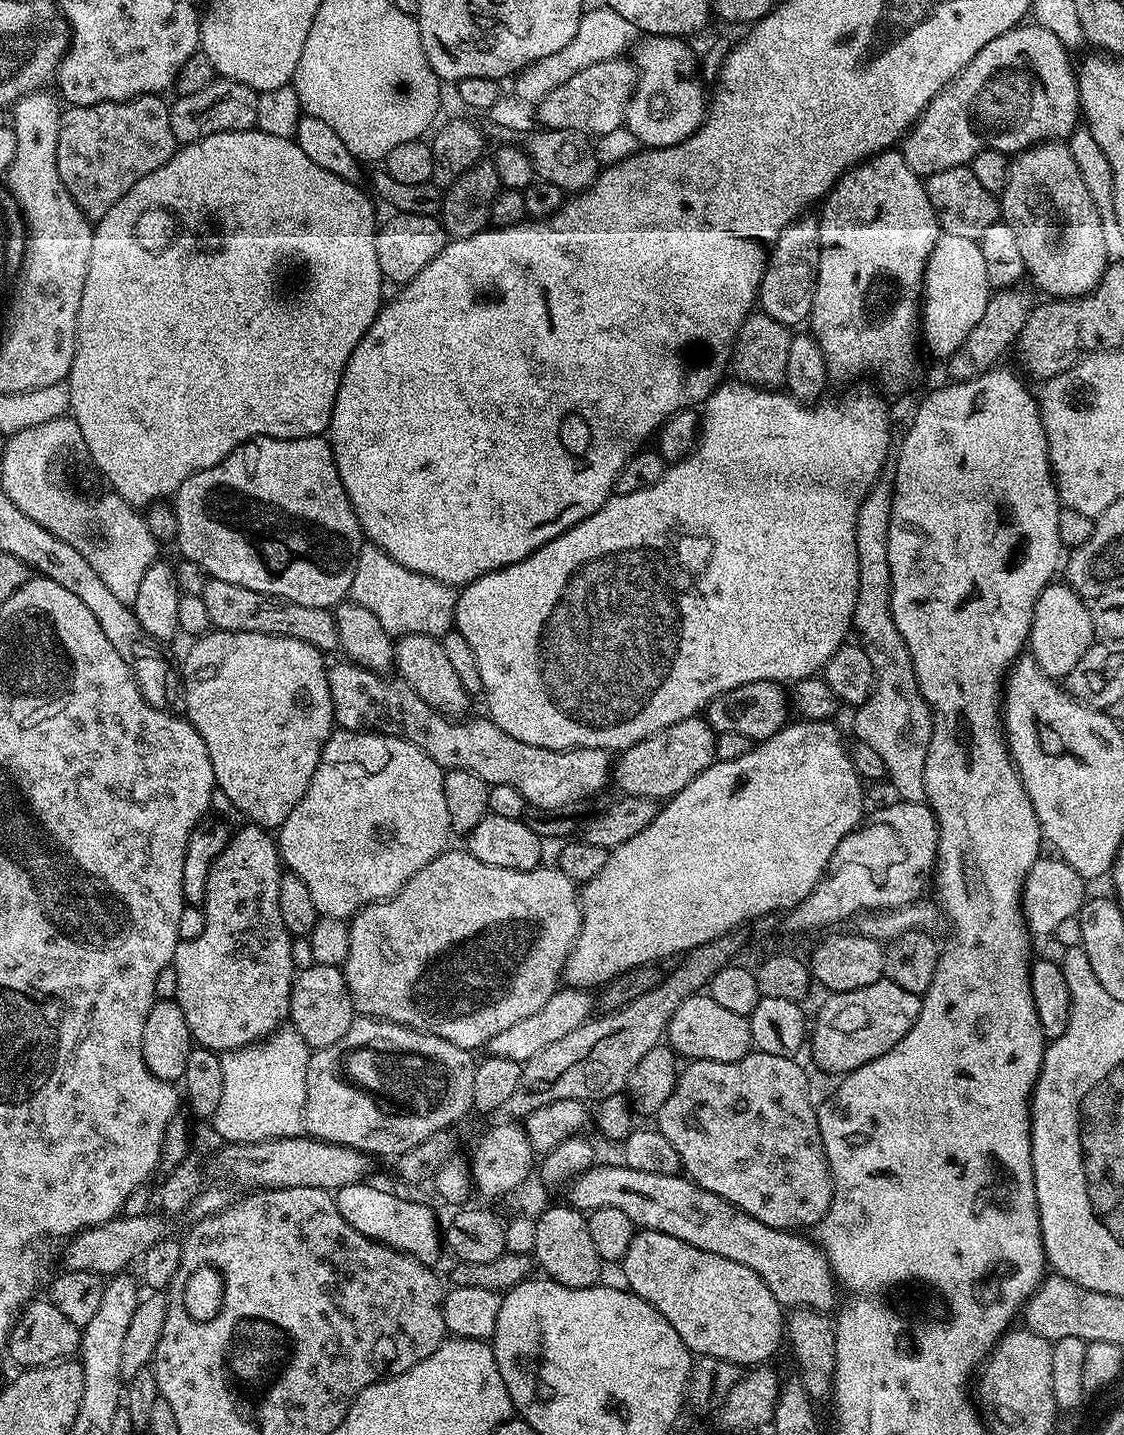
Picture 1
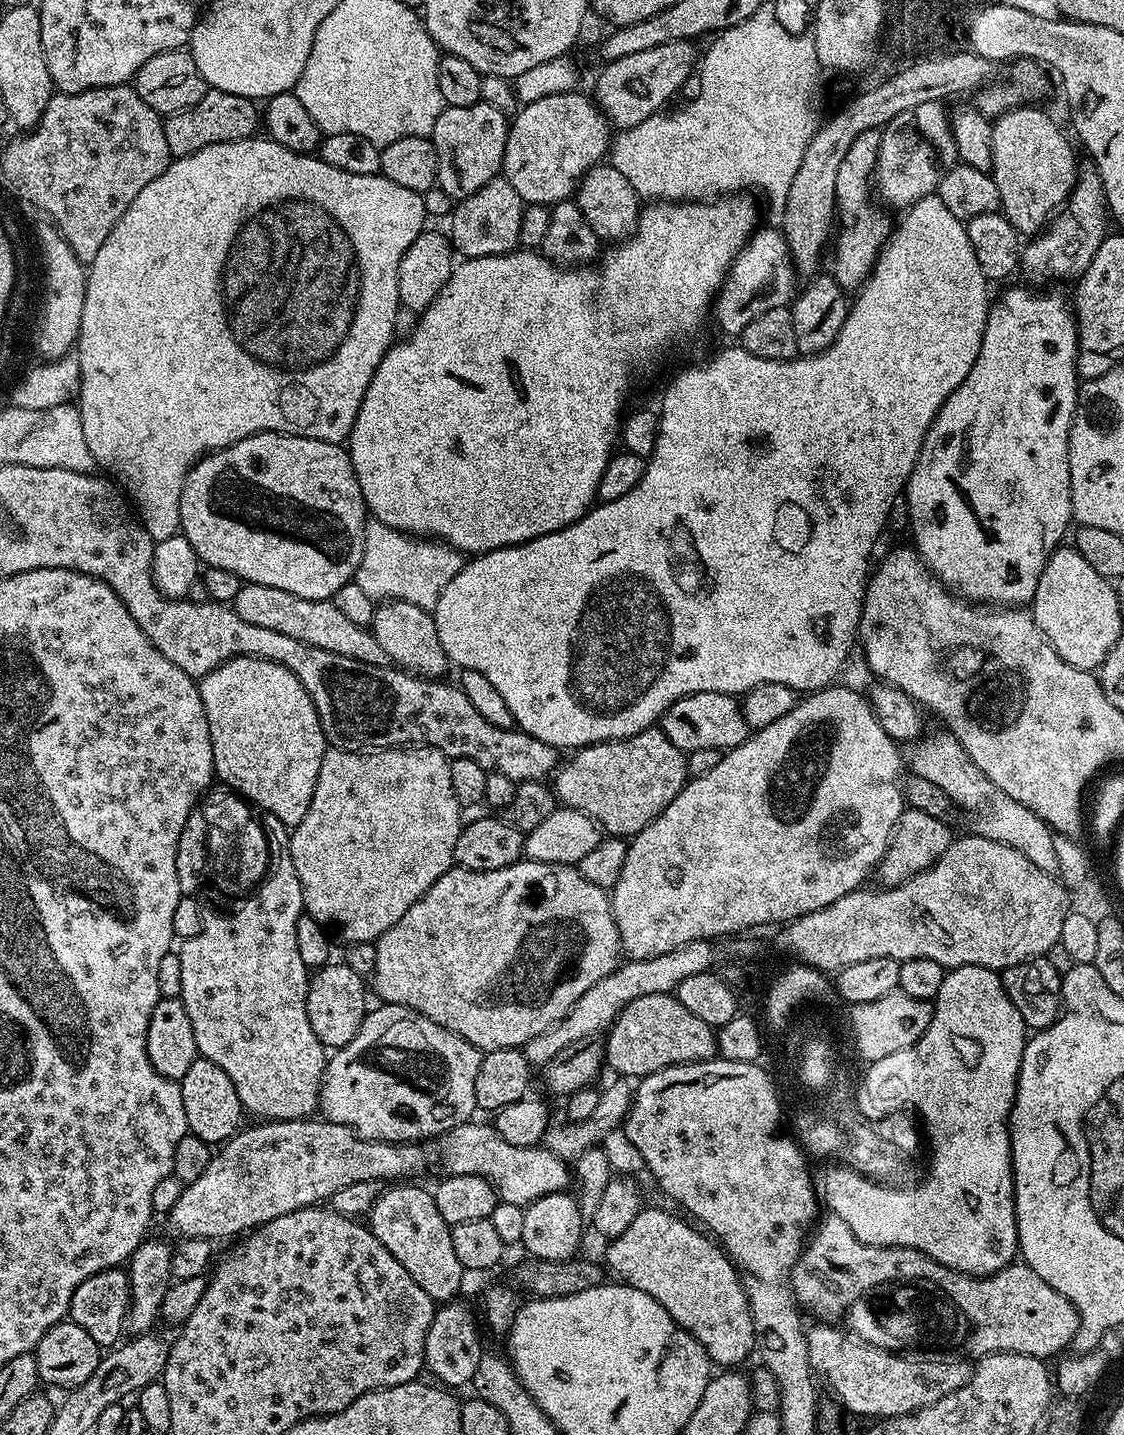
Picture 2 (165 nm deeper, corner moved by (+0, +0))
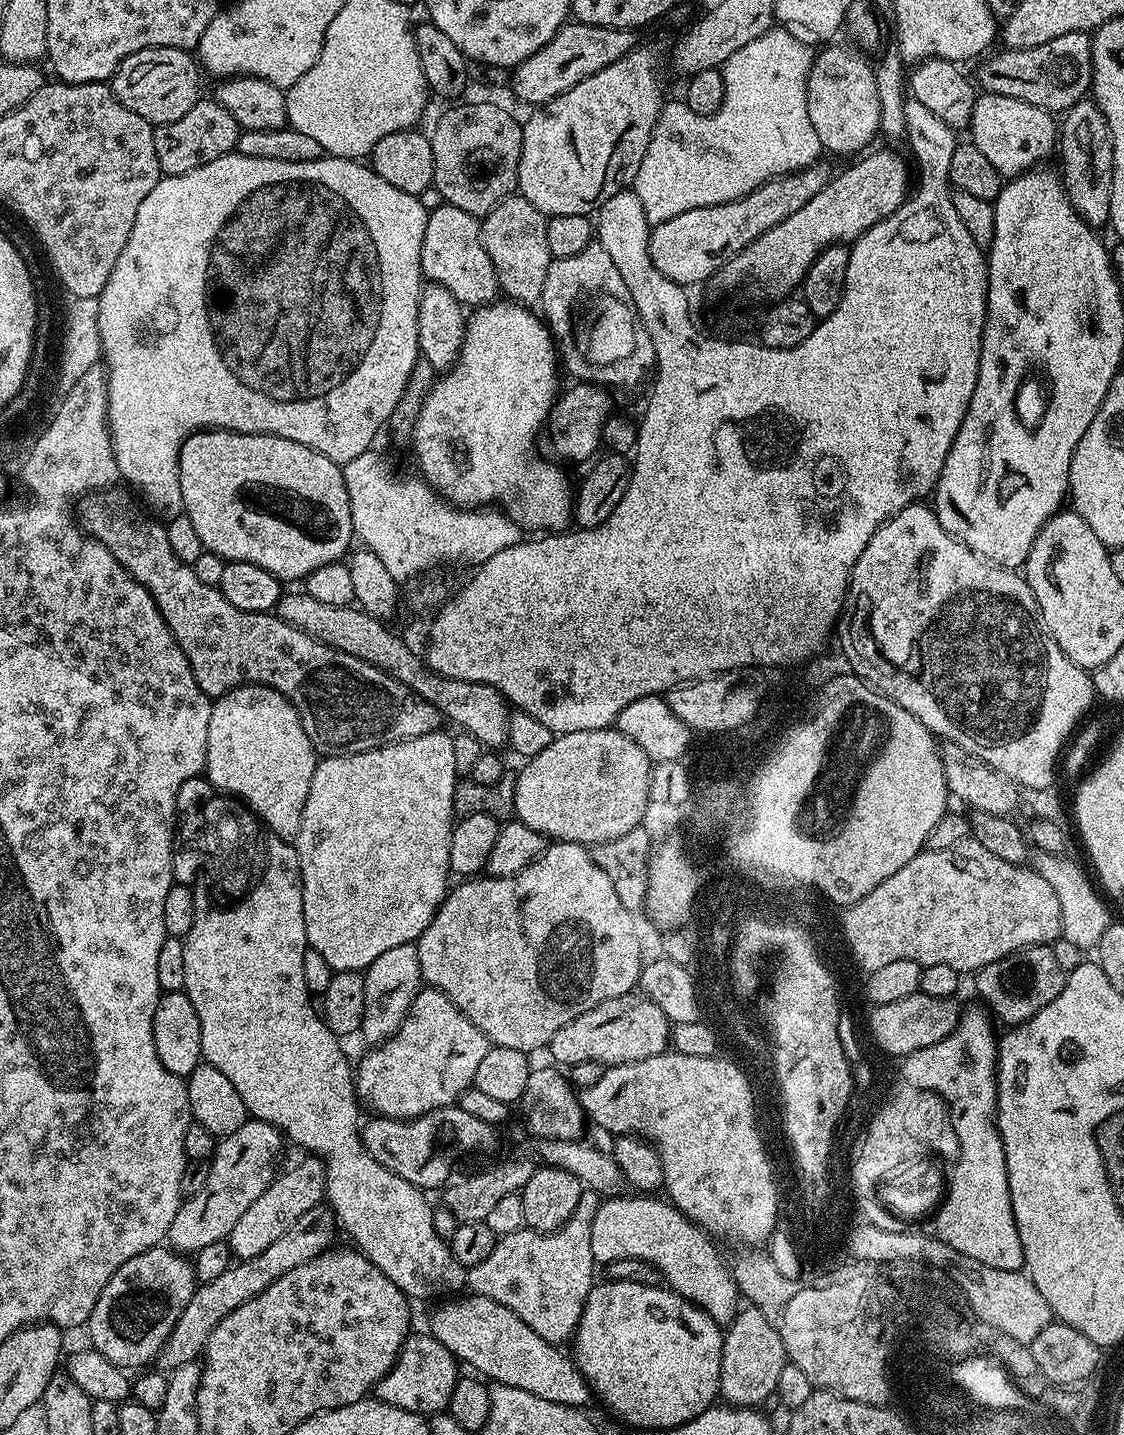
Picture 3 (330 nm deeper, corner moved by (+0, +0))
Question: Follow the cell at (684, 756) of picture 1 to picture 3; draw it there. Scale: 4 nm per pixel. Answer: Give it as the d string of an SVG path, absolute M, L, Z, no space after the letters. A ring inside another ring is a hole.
M615 726L610 728L599 728L598 730L578 730L577 732L561 732L542 750L542 754L534 754L523 761L524 769L515 773L516 785L514 786L514 816L521 820L530 830L541 832L546 838L551 838L556 842L566 844L583 844L585 846L595 846L602 842L610 842L614 838L622 838L630 830L641 827L646 814L648 795L650 794L651 776L653 770L653 761L649 760L646 750L638 746L626 734L619 732Z

